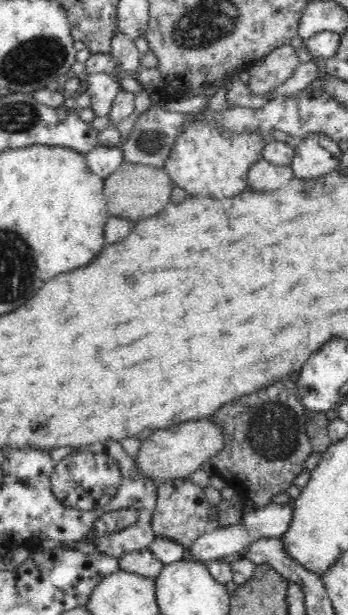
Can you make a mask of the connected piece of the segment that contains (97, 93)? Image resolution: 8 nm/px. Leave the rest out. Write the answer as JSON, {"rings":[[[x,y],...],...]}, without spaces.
{"rings":[[[96,72],[86,76],[87,90],[90,94],[91,108],[95,116],[109,114],[113,101],[120,91],[121,86],[111,73]]]}

